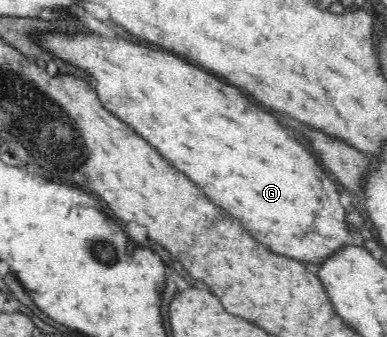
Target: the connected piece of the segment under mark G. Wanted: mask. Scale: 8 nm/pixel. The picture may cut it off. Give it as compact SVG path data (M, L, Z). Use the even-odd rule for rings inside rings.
M55 32L40 34L38 43L92 76L102 104L106 104L114 116L122 116L130 128L138 128L138 132L142 132L142 136L146 136L146 140L150 140L150 144L154 144L154 148L158 148L158 152L162 152L174 168L184 172L198 188L202 188L214 204L236 216L260 244L282 256L308 262L314 270L345 248L348 222L342 222L346 212L340 206L340 194L334 182L318 166L316 158L298 144L274 116L248 102L238 88L222 84L192 63L186 64L183 58L180 60L168 52L150 50L128 40L106 38L88 32L76 35Z

